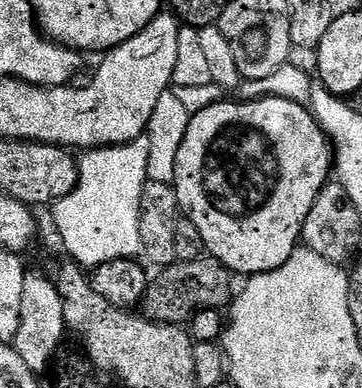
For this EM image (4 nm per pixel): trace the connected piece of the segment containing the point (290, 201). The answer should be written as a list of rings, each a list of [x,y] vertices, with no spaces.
[[[255,98],[240,99],[238,102],[234,102],[235,104],[229,103],[210,105],[188,121],[180,148],[176,151],[173,200],[181,209],[182,215],[187,215],[188,222],[199,231],[199,240],[207,247],[208,254],[213,259],[220,260],[229,271],[244,272],[244,277],[250,278],[258,276],[261,272],[271,272],[275,268],[280,268],[282,264],[286,264],[296,255],[295,243],[297,245],[300,243],[305,218],[321,191],[319,183],[326,178],[327,172],[329,176],[329,148],[318,127],[312,126],[313,128],[308,132],[303,124],[299,124],[295,128],[295,120],[291,117],[290,110],[281,104],[271,105],[267,100],[255,100]]]

